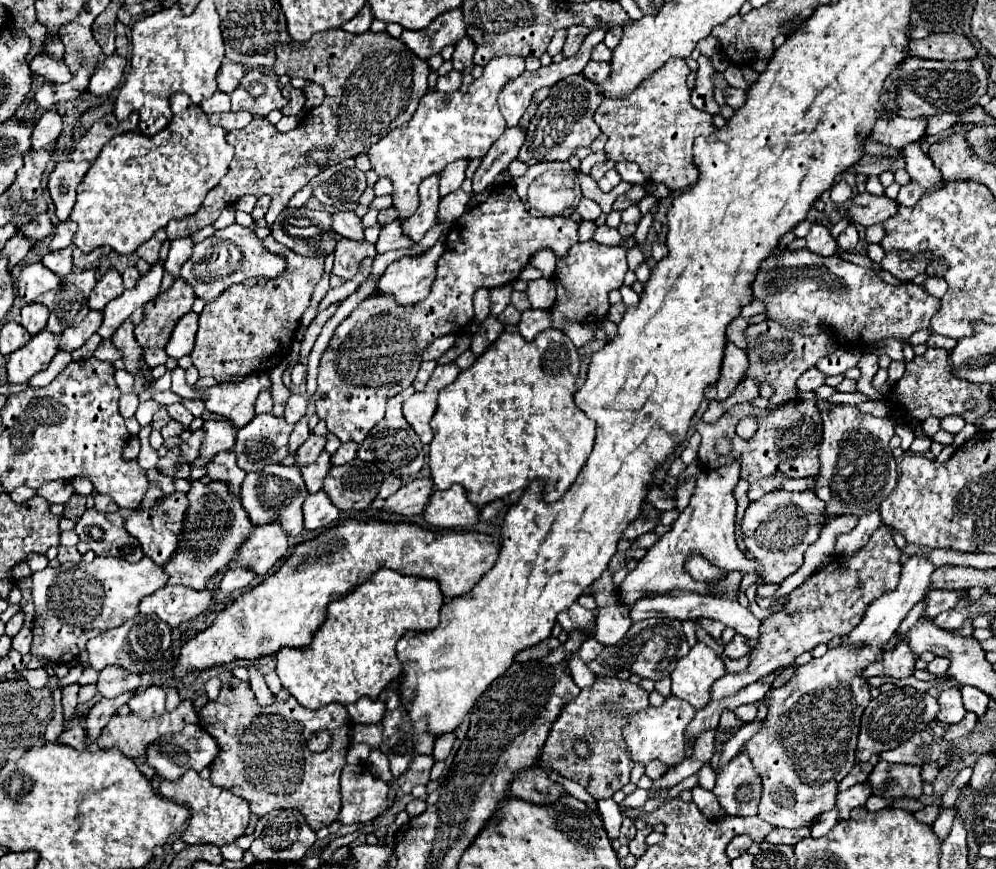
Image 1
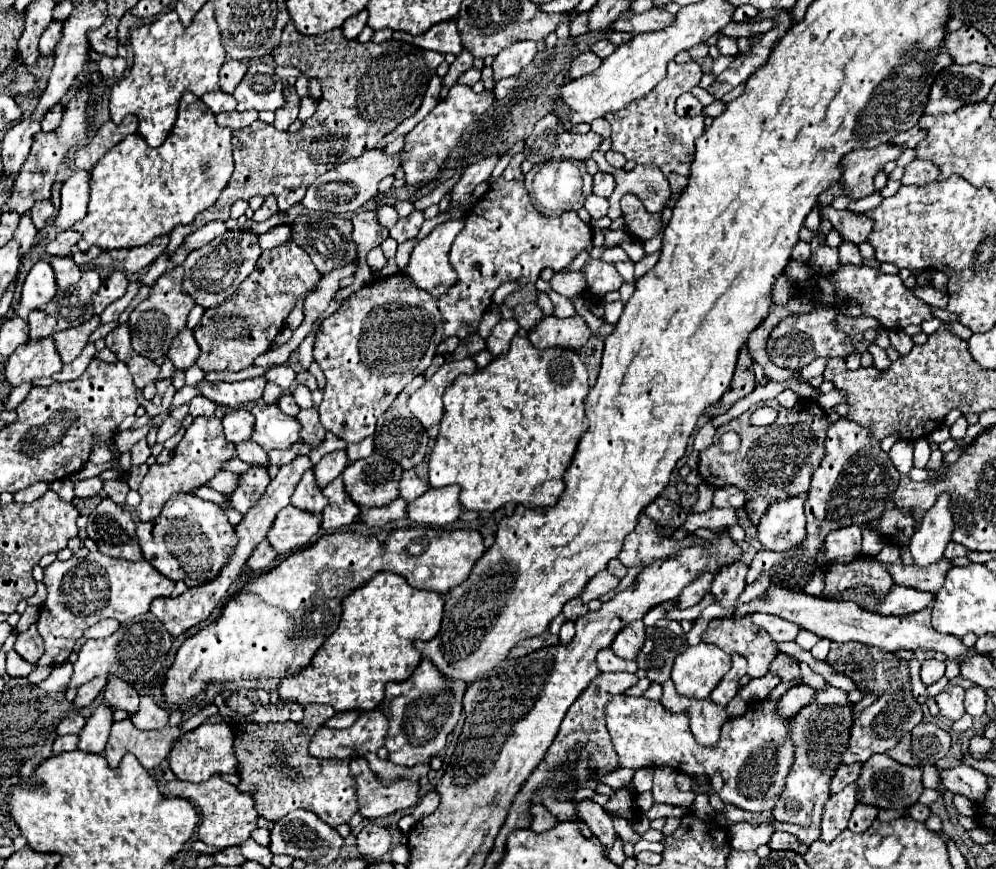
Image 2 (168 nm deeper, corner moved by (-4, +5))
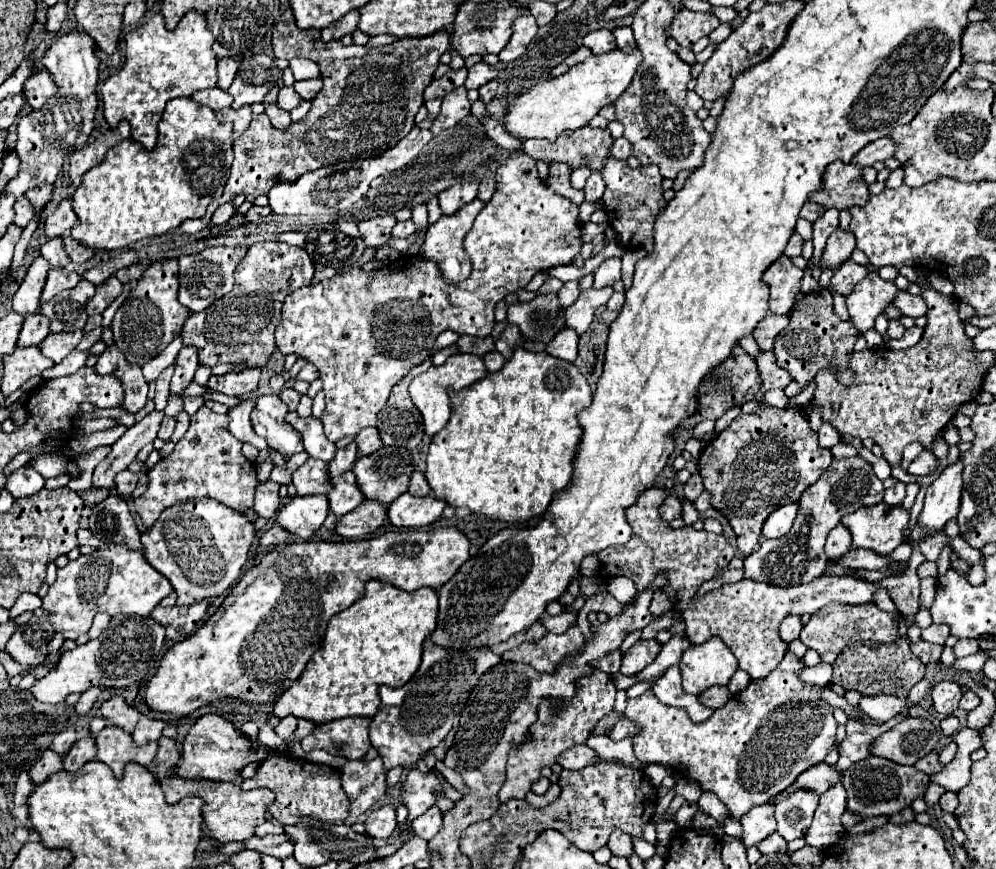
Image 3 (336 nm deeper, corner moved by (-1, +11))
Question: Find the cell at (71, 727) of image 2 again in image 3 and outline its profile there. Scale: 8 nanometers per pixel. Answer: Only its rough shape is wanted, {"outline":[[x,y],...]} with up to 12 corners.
{"outline":[[70,722],[52,740],[56,752],[68,752],[76,742],[76,728]]}

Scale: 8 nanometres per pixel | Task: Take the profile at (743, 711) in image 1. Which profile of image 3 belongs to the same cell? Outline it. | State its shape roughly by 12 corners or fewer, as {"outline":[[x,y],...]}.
{"outline":[[820,662],[814,668],[802,668],[798,678],[808,684],[828,686],[832,666]]}

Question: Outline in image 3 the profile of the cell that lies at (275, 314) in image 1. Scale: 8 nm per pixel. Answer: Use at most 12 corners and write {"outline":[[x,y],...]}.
{"outline":[[250,246],[234,292],[188,316],[200,364],[266,366],[282,300],[308,286],[300,246]]}

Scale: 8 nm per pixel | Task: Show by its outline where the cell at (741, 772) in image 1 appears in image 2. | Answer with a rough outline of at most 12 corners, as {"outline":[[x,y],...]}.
{"outline":[[615,696],[621,768],[721,774],[721,800],[771,812],[793,766],[789,718],[749,702],[699,746],[687,714]]}

